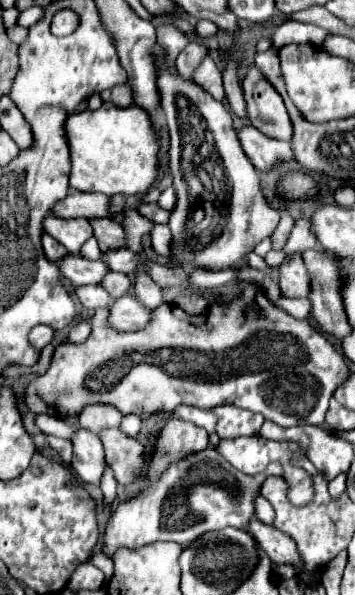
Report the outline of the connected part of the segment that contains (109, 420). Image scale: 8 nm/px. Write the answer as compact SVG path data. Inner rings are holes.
M90 404L80 414L80 426L98 434L102 428L120 426L122 414L110 404Z

